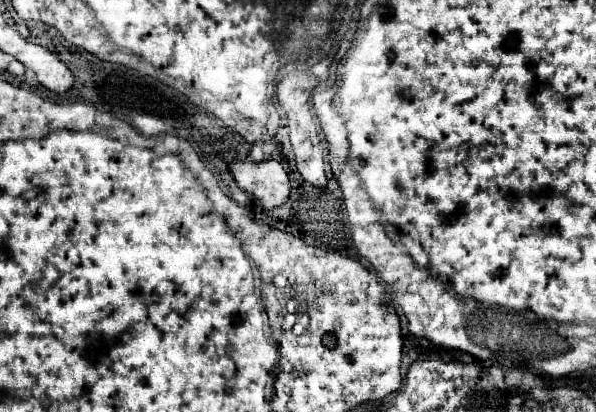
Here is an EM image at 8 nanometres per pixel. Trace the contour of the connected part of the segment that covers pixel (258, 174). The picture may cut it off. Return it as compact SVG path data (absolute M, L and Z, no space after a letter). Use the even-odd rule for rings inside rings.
M231 161L229 163L229 171L233 175L233 179L237 181L237 185L251 193L265 209L275 209L279 205L283 205L289 197L289 177L287 177L287 171L283 169L283 165L279 161L259 161L259 163L253 163L253 161Z

